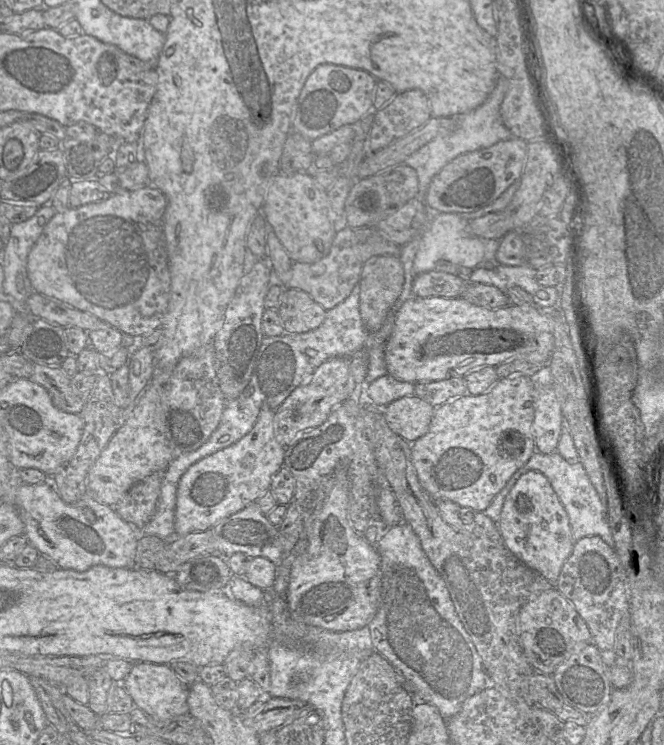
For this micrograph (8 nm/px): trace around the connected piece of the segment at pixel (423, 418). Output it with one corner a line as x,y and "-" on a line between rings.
415,394
401,397
382,408
390,429
408,443
428,432
435,410

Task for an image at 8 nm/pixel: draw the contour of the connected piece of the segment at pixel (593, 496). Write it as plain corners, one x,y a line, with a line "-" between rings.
535,451
528,462
511,476
505,487
494,497
483,513
493,522
498,523
507,495
522,475
533,470
539,471
549,480
568,514
572,536
575,541
588,536
600,536
610,547
614,548
612,533
607,521
606,506
602,504
583,465
580,461
569,463
556,451
551,454
542,454

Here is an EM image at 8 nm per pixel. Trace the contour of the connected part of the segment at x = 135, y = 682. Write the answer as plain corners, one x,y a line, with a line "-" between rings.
133,663
129,674
121,683
130,695
134,706
155,722
168,723
175,717
188,714
188,686
168,664

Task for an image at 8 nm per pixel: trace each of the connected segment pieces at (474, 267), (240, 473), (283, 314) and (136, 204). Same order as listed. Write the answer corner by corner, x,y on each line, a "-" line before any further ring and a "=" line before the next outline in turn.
433,213
431,222
424,232
413,261
413,279
418,274
439,271
456,275
466,282
493,285
504,293
518,286
527,291
535,305
543,311
558,307
559,292
556,287
542,286
536,280
536,269
530,265
506,266
496,259
500,240
485,239
469,233
469,221
456,213
=
263,404
253,428
233,445
211,454
181,476
176,493
174,530
176,537
211,529
222,519
256,502
283,467
285,447
275,437
275,411
=
284,289
277,308
286,333
304,333
319,327
326,310
309,294
299,289
=
156,187
111,195
107,200
57,212
32,247
27,273
36,293
90,313
123,334
142,337
161,327
170,300
171,277
164,239
165,195

